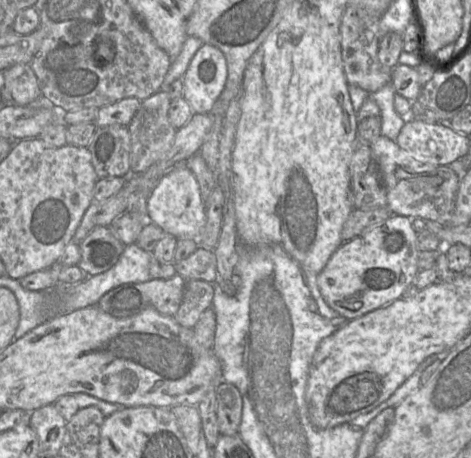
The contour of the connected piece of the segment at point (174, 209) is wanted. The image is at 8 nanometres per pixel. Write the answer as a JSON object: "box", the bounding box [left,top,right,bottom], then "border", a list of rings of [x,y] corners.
{"box":[147,164,206,240],"border":[[[186,164],[172,168],[159,179],[147,199],[147,210],[148,221],[177,239],[196,240],[206,223],[205,202],[201,198],[198,181]]]}

